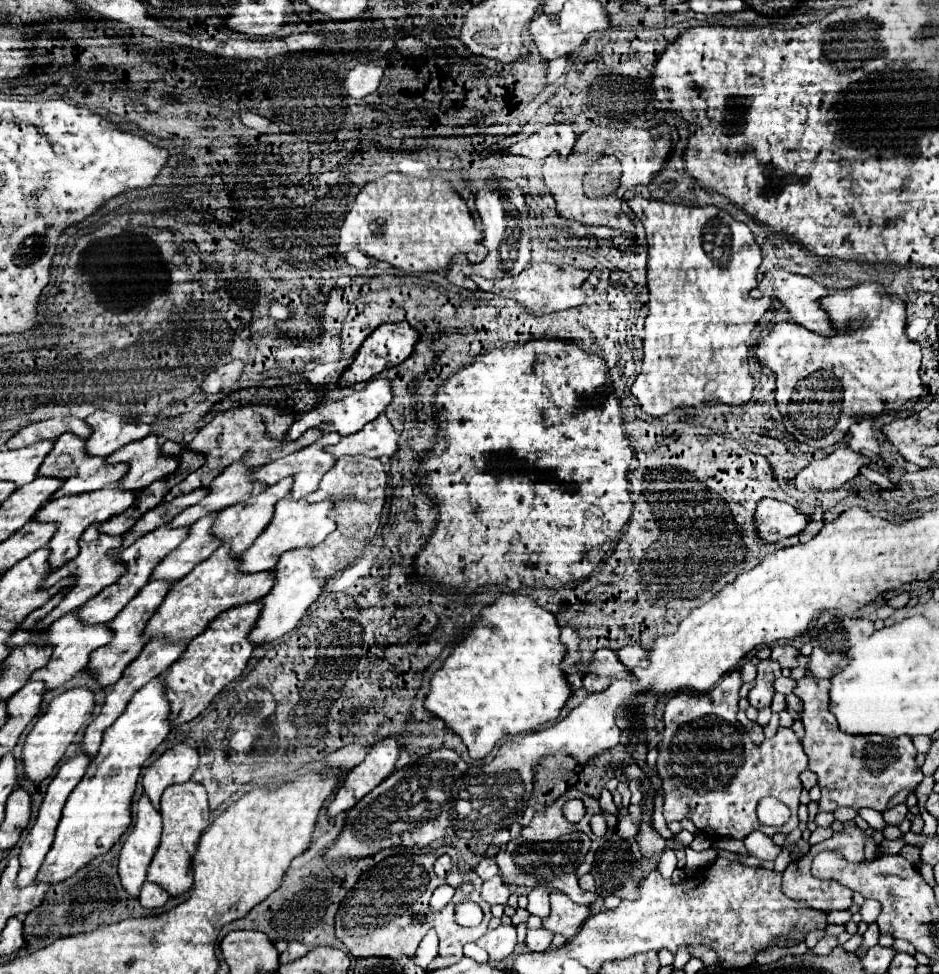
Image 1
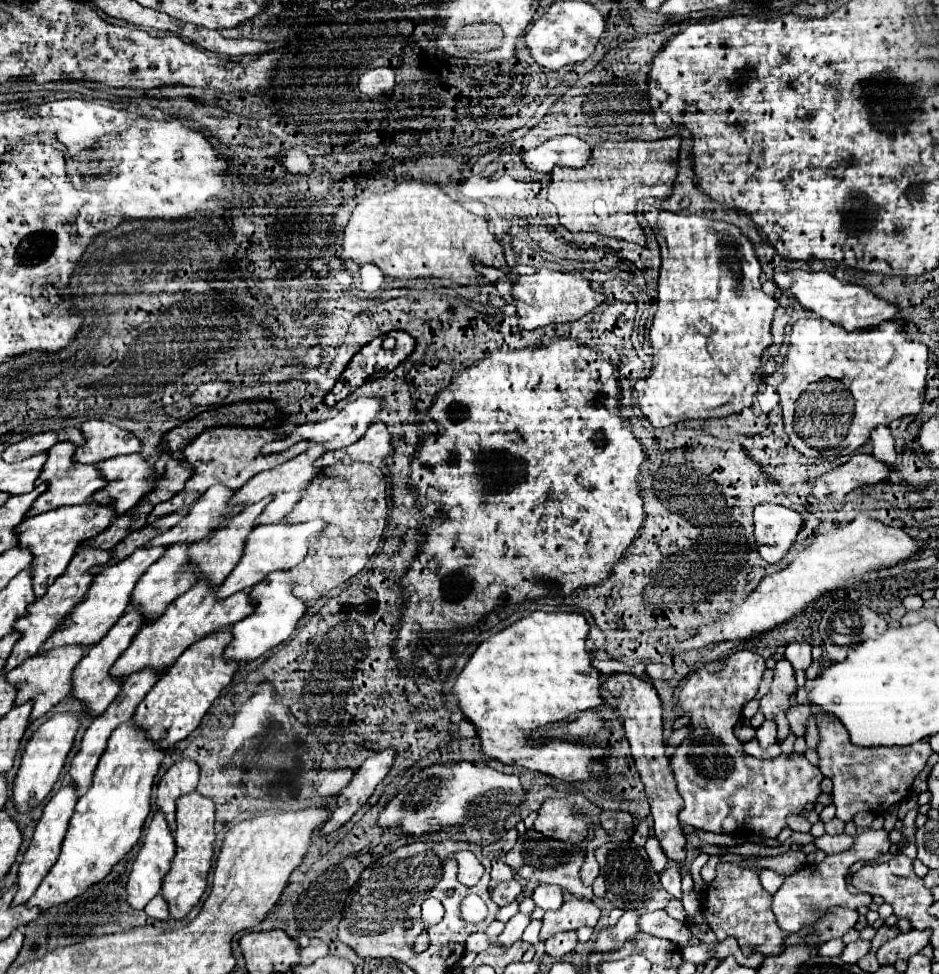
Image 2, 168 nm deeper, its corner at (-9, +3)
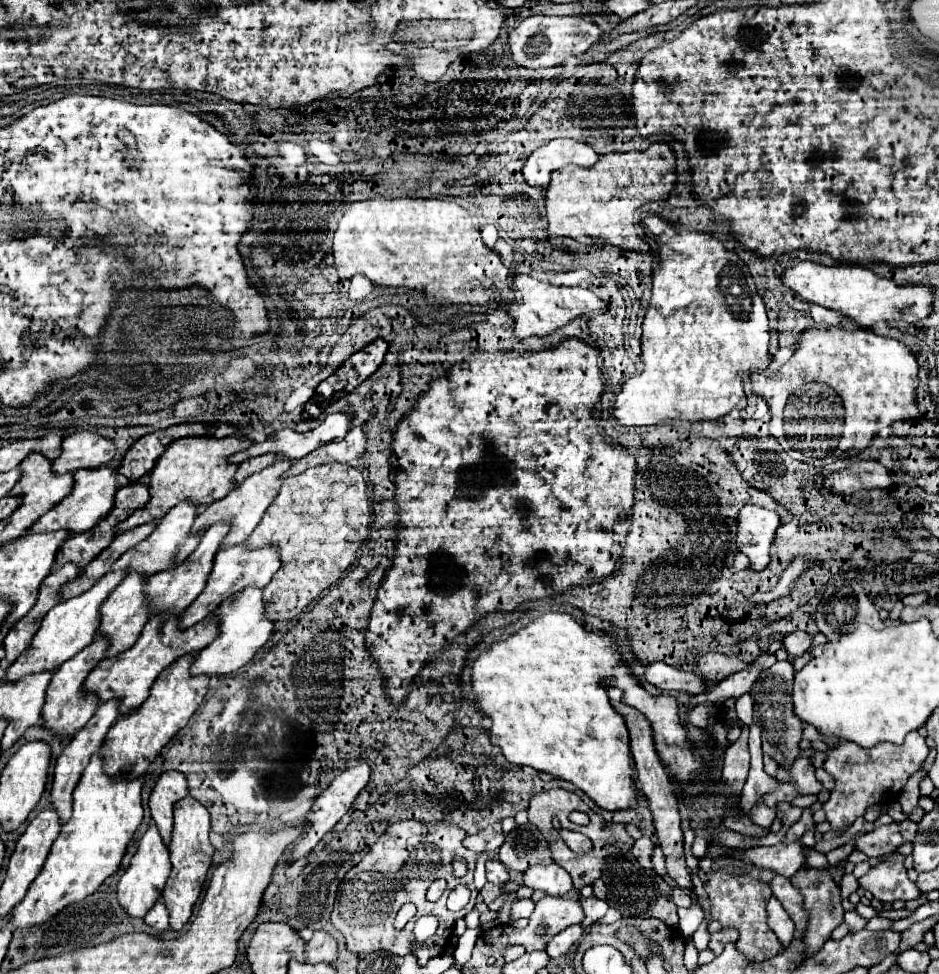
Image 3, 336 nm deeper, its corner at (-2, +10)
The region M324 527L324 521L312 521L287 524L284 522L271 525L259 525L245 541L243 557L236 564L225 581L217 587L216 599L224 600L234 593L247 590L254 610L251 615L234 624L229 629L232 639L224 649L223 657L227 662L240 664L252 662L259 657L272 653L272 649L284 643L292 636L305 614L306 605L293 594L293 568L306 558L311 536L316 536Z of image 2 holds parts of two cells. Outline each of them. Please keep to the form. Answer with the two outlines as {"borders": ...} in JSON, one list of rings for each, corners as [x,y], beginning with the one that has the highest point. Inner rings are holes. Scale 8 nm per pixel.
{"borders":[[[[315,519],[295,525],[281,521],[271,525],[259,525],[256,528],[252,528],[252,532],[249,533],[247,541],[245,541],[241,561],[236,564],[236,567],[226,577],[225,581],[217,587],[216,599],[224,600],[236,592],[248,591],[273,571],[292,571],[296,565],[306,558],[311,536],[316,536],[316,533],[320,533],[323,527],[324,521]]],[[[291,570],[273,571],[264,580],[248,590],[254,610],[251,615],[234,624],[229,629],[232,639],[224,649],[223,657],[227,662],[240,664],[252,662],[259,657],[272,653],[272,649],[292,636],[305,614],[306,605],[293,594],[293,572]]]]}

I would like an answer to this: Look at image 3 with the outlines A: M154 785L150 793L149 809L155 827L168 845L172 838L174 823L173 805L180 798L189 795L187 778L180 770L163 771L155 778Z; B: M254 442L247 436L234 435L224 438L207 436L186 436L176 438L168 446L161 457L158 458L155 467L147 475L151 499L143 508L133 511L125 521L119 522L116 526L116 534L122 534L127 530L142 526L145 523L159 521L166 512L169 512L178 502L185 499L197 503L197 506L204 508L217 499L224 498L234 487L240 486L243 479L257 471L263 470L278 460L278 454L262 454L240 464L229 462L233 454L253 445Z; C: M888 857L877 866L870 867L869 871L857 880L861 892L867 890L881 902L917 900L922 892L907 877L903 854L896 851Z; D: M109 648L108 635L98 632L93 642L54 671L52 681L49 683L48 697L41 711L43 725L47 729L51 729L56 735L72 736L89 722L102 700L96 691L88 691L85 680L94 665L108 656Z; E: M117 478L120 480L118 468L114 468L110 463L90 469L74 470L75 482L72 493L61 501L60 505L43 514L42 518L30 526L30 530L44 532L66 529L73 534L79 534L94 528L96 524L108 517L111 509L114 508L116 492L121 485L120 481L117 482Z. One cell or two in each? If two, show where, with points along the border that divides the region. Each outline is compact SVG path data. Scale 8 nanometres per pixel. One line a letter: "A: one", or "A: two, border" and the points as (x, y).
A: one
B: one
C: one
D: one
E: one

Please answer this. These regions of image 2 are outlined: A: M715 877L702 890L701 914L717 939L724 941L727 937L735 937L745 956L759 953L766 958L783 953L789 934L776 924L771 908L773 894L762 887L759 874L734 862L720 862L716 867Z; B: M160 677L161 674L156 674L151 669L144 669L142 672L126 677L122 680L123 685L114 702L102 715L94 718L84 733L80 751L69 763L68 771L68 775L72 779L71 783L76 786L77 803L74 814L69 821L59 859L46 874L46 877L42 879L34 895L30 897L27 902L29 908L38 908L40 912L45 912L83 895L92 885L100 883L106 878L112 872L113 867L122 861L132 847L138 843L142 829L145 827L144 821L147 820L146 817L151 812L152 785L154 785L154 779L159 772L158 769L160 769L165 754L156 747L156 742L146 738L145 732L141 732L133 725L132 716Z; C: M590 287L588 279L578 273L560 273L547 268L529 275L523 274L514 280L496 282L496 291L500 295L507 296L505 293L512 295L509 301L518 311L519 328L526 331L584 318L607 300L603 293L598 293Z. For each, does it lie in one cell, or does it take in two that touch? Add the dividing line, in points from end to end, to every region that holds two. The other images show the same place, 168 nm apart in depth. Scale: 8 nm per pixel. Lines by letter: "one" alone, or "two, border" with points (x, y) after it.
A: one
B: two, border (131, 720), (125, 721), (108, 737), (89, 786), (85, 793), (77, 798)
C: one

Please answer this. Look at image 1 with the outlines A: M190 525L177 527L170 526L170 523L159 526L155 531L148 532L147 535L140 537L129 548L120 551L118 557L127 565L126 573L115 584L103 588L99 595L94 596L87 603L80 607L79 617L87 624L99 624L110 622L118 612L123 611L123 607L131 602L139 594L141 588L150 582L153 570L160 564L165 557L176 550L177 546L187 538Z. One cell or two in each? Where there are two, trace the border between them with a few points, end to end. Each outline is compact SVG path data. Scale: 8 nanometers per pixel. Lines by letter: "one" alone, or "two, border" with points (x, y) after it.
A: one

